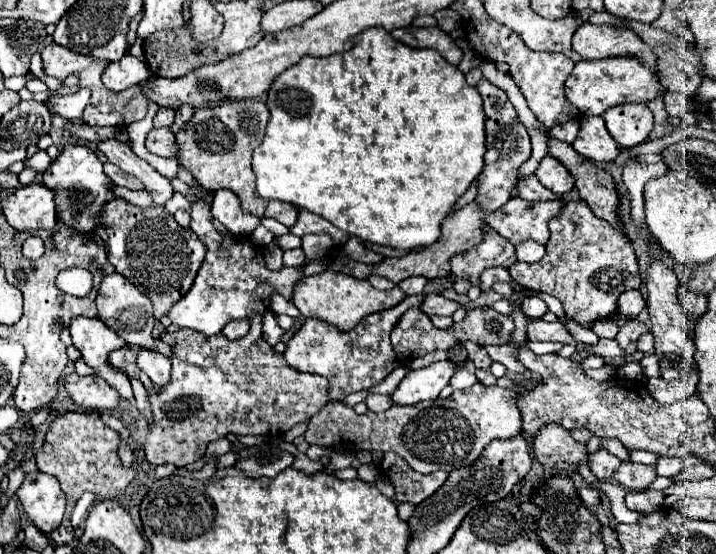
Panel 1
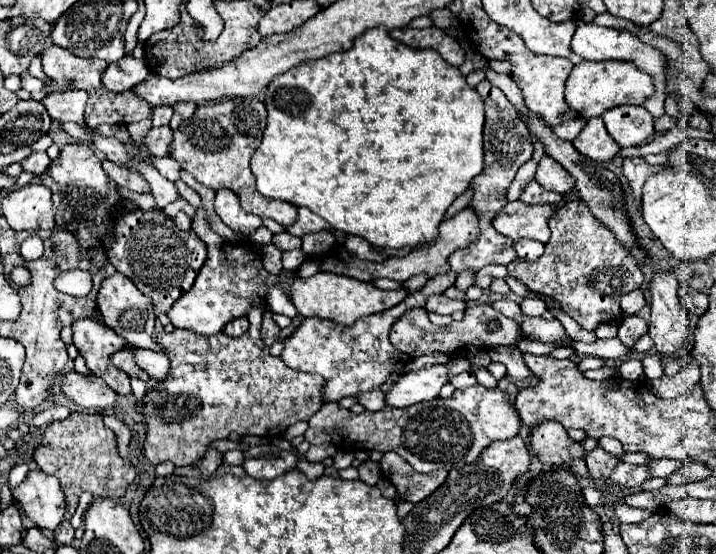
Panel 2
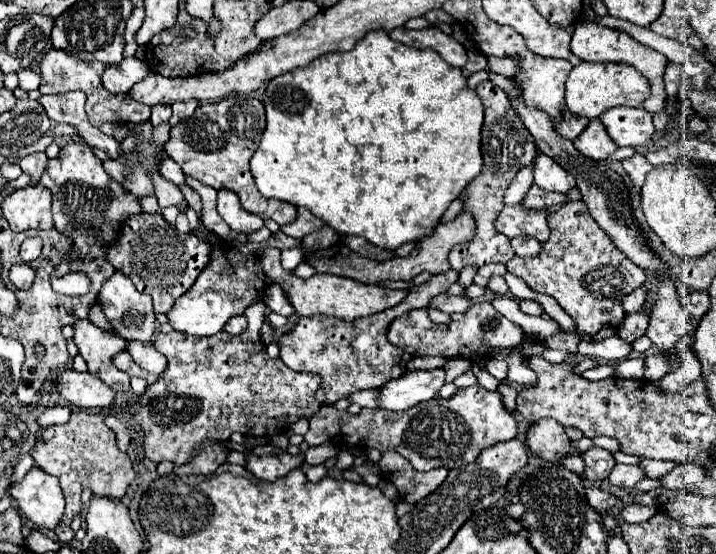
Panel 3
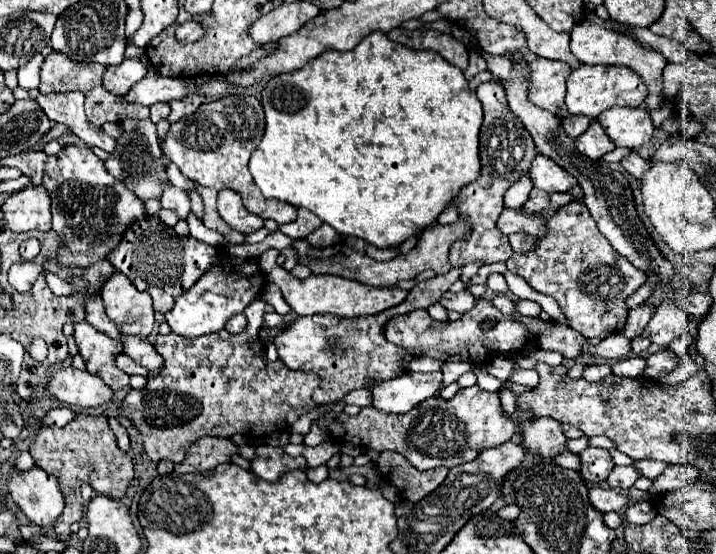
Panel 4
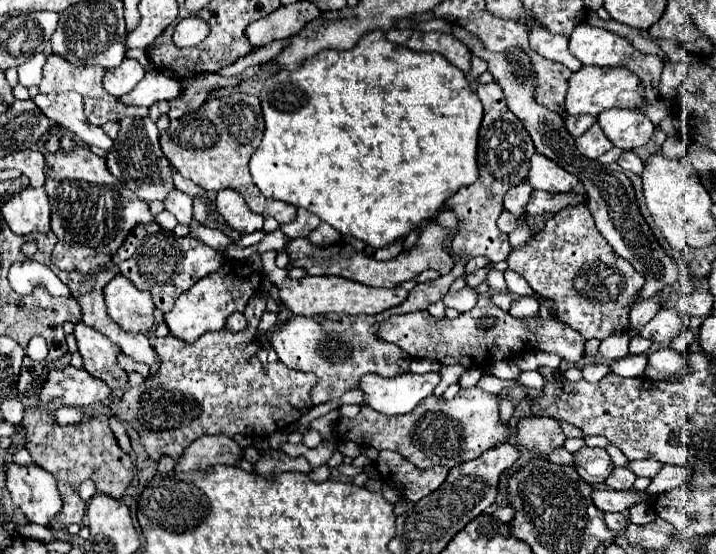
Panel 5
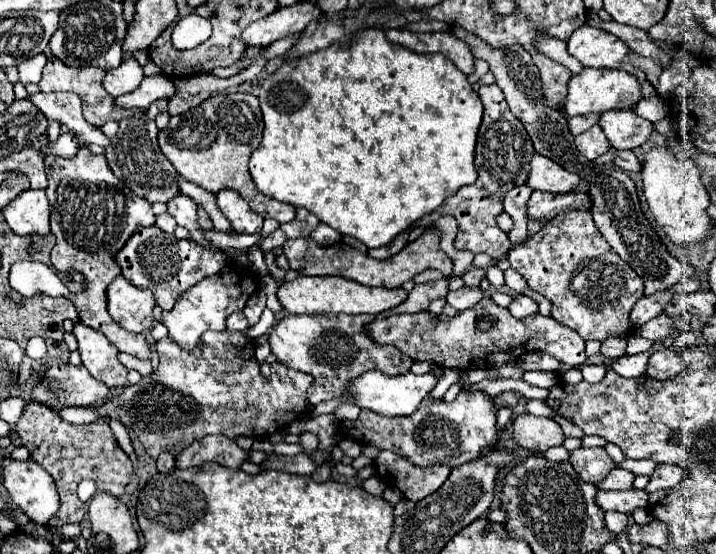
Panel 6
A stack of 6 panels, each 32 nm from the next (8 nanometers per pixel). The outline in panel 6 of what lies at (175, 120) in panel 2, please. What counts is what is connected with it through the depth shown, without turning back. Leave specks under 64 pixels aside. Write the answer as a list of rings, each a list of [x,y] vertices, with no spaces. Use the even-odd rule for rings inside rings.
[[[260,59],[258,63],[229,78],[219,78],[212,74],[196,74],[190,78],[176,80],[176,86],[180,88],[180,92],[176,92],[176,96],[172,96],[172,100],[170,100],[170,108],[168,108],[170,116],[180,116],[180,114],[188,112],[190,108],[196,108],[198,104],[202,104],[216,92],[222,92],[230,86],[238,86],[244,80],[254,79],[262,72],[266,64],[267,60]]]

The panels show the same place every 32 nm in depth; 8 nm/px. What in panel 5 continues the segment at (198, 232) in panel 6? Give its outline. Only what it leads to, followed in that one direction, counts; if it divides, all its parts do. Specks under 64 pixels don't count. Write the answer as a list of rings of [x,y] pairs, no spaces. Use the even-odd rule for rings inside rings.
[[[170,190],[170,194],[164,198],[164,208],[170,210],[180,224],[190,224],[192,220],[192,198],[184,194],[182,190]]]

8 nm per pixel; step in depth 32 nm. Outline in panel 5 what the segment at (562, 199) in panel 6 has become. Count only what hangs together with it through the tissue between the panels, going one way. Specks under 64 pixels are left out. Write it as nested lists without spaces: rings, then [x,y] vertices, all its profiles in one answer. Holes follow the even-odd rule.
[[[534,190],[530,196],[530,202],[526,204],[526,212],[528,216],[536,216],[536,214],[556,214],[558,210],[572,206],[572,204],[580,204],[584,202],[584,196],[578,196],[574,192],[568,194],[550,194],[544,190]]]

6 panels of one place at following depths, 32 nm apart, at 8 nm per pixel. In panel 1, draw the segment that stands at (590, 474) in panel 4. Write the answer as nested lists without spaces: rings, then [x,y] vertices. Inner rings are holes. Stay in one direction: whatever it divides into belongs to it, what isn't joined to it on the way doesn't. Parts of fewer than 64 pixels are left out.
[[[600,450],[600,452],[596,452],[596,454],[590,454],[588,464],[590,464],[590,470],[596,474],[596,478],[602,480],[602,482],[606,482],[606,480],[610,480],[610,478],[614,476],[614,472],[618,470],[620,460],[618,460],[614,454],[610,454],[610,452],[606,452],[606,450]]]

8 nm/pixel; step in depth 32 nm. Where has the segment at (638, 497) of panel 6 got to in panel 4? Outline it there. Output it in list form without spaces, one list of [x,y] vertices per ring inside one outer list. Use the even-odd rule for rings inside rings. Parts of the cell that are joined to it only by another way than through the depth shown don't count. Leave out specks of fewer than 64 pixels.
[[[592,486],[588,490],[588,496],[590,496],[590,504],[600,512],[622,512],[628,506],[628,498],[622,494],[616,494],[614,490]]]

